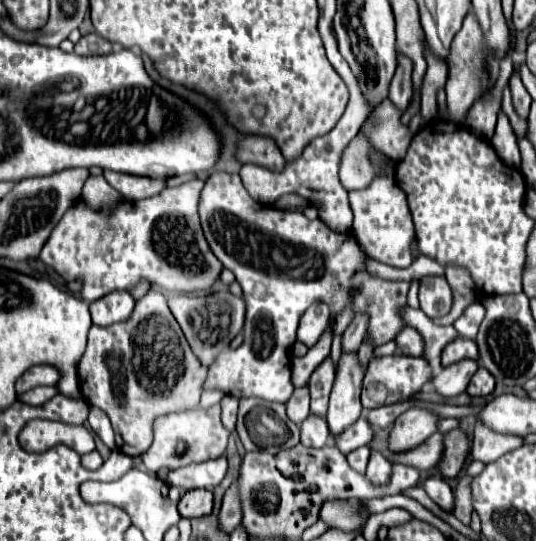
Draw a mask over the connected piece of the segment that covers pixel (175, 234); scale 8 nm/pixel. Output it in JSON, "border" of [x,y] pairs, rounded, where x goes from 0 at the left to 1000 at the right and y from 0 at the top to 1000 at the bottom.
{"border":[[[356,333],[326,348],[312,348],[293,362],[256,373],[226,373],[207,392],[185,399],[166,381],[144,370],[132,388],[114,403],[114,410],[95,429],[73,477],[103,495],[125,521],[147,514],[155,518],[151,547],[159,558],[177,558],[215,536],[244,540],[259,521],[278,521],[282,532],[308,532],[319,540],[364,540],[390,536],[412,510],[416,488],[394,466],[371,410],[371,370],[375,370],[379,333]]]}

